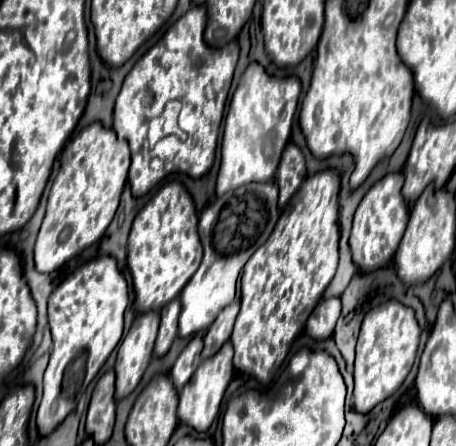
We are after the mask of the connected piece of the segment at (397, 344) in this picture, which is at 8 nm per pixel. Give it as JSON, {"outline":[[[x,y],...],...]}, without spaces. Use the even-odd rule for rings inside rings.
{"outline":[[[389,299],[367,311],[357,339],[355,359],[355,391],[353,401],[359,413],[369,413],[377,403],[393,395],[413,367],[419,345],[419,323],[415,311],[395,299]]]}

